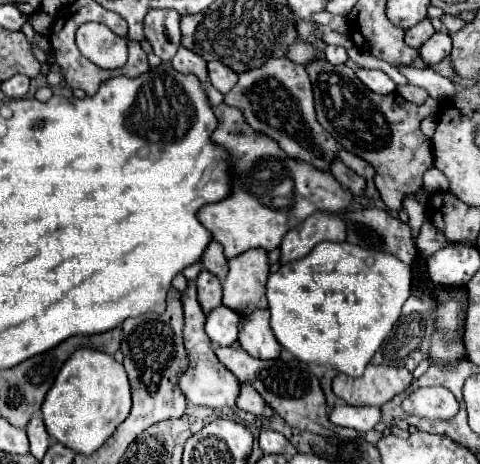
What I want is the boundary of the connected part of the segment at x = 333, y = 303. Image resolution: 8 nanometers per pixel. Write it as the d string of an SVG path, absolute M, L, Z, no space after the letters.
M346 241L318 243L308 257L284 263L276 273L268 275L266 299L270 309L270 329L278 343L296 359L314 365L330 365L344 375L360 377L376 349L398 321L400 309L410 297L410 277L412 271L394 255L368 251Z

